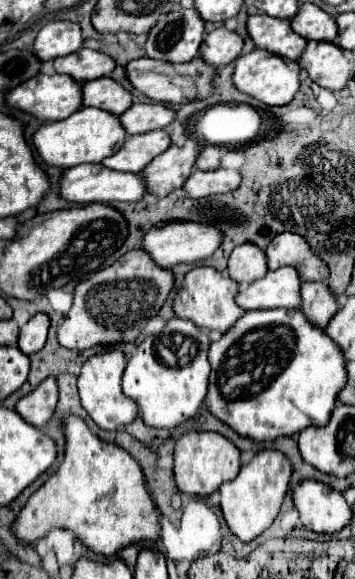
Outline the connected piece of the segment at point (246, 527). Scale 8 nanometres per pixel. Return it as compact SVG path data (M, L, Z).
M262 449L256 453L256 457L248 465L240 469L236 479L222 483L220 507L230 531L236 537L240 537L242 541L252 541L254 537L258 537L262 531L266 531L272 525L272 521L276 519L280 511L284 495L288 491L290 475L292 475L292 467L286 455L282 455L280 451Z

